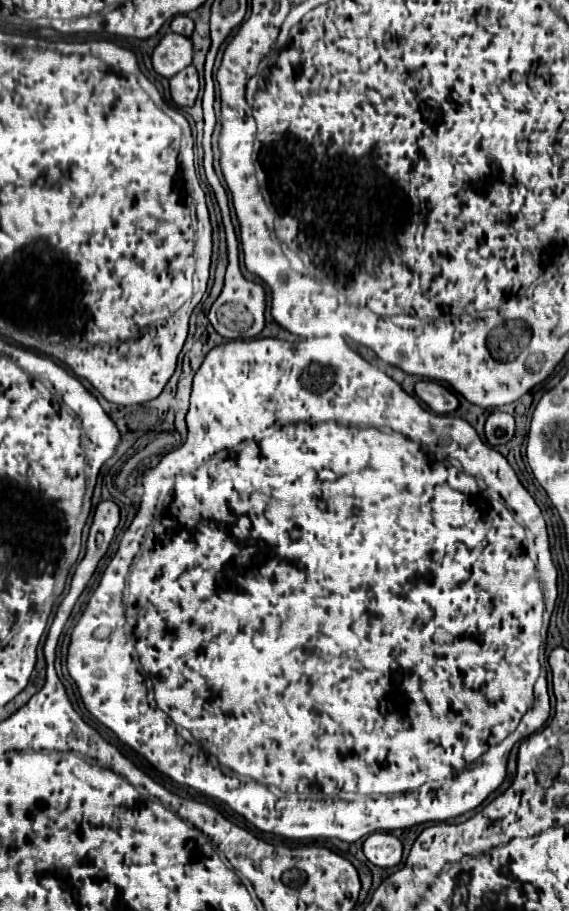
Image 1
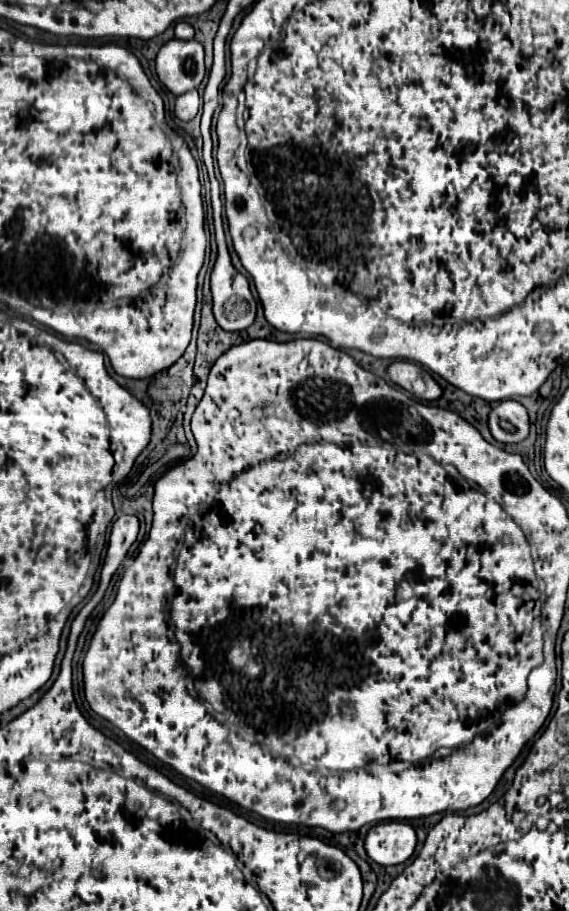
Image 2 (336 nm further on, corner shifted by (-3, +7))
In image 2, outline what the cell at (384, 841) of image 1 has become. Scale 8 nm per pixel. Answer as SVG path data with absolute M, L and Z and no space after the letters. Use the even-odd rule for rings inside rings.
M401 821L377 823L369 829L365 837L367 855L379 865L399 865L405 863L417 845L415 829Z

